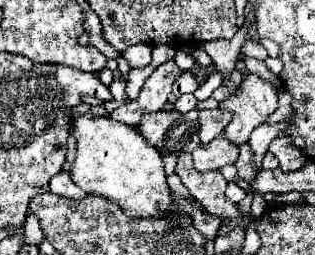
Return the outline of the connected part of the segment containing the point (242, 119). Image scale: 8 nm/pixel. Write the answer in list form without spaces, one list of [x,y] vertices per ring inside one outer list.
[[[244,72],[240,90],[220,102],[222,110],[230,110],[234,114],[230,124],[224,128],[224,136],[236,146],[248,142],[250,132],[264,124],[276,106],[276,86],[262,80],[254,72]]]

